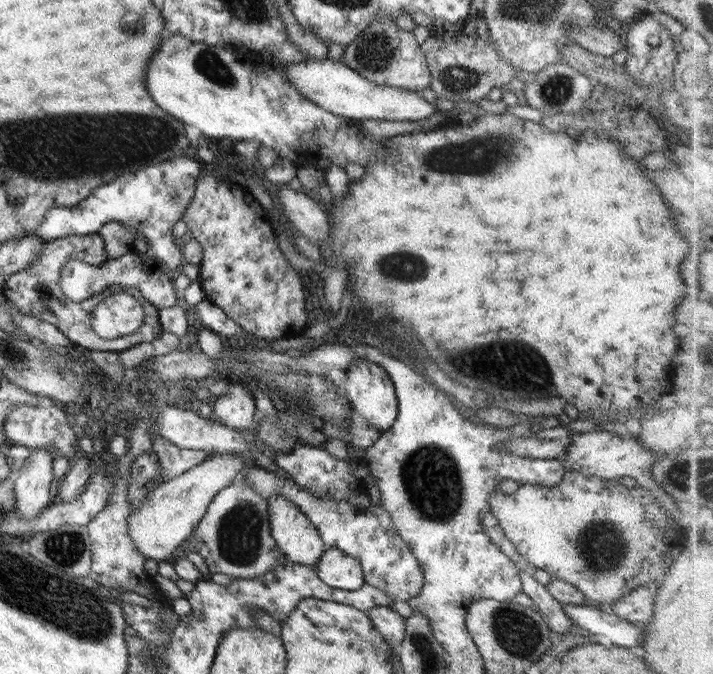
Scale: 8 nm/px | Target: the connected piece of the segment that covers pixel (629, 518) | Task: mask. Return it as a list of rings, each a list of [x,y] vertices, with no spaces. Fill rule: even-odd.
[[[565,470],[562,481],[554,487],[520,484],[516,492],[510,495],[497,487],[488,502],[489,511],[498,519],[504,535],[516,545],[518,553],[533,569],[546,570],[553,579],[576,586],[588,603],[597,607],[612,606],[638,587],[652,582],[660,584],[664,578],[664,550],[668,554],[672,546],[668,534],[674,538],[677,536],[677,525],[672,524],[651,490],[638,484],[628,488],[618,480],[607,481],[576,470]]]

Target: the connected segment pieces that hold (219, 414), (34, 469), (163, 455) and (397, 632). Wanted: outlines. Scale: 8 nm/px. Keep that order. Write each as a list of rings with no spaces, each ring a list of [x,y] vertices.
[[[233,378],[228,380],[231,388],[228,395],[215,398],[212,414],[219,423],[238,430],[250,430],[257,421],[255,398],[252,392]]]
[[[48,448],[31,449],[30,457],[13,478],[16,508],[14,511],[32,519],[52,504],[50,486],[56,481],[52,471],[52,454]]]
[[[158,435],[157,438],[151,440],[152,452],[158,458],[158,474],[156,481],[159,483],[166,482],[171,478],[184,474],[187,470],[193,469],[194,466],[202,464],[209,458],[212,453],[203,450],[188,450],[178,448],[168,439]]]
[[[387,606],[370,608],[366,613],[386,643],[397,651],[405,637],[406,618]]]

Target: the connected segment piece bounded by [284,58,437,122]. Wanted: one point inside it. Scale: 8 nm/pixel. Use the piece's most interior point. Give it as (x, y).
(332, 85)

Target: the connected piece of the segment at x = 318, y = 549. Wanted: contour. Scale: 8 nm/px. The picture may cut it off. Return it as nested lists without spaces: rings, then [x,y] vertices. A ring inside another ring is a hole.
[[[270,495],[267,498],[267,503],[270,531],[278,548],[286,555],[288,561],[315,568],[320,556],[324,554],[328,546],[310,519],[294,503],[288,501],[284,495]]]

